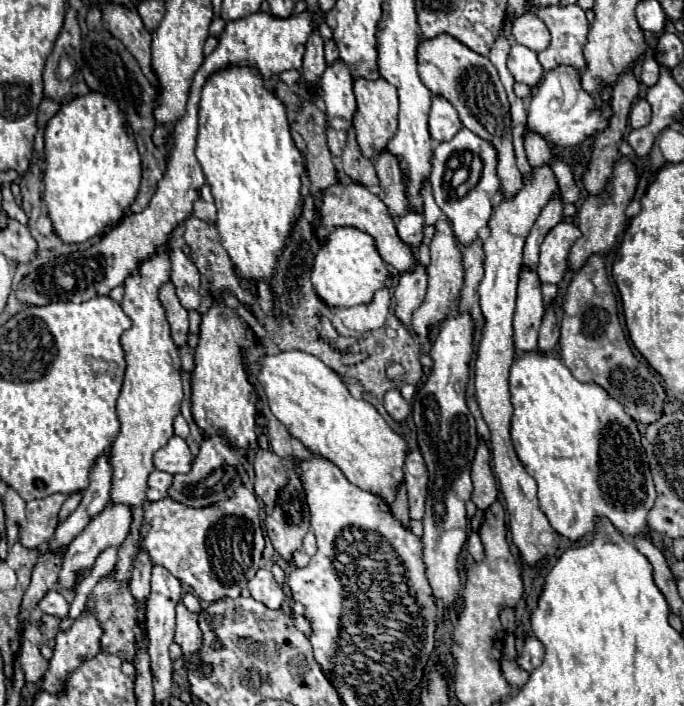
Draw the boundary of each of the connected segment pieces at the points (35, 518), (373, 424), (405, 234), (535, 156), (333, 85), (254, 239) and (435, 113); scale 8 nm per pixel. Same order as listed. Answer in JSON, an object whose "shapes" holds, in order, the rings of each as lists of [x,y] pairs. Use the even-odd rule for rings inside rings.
{"shapes":[[[[52,494],[42,500],[32,500],[26,506],[26,516],[20,522],[20,542],[26,548],[40,548],[52,538],[58,528],[58,510],[66,494]]],[[[292,350],[266,356],[258,380],[264,384],[272,414],[288,426],[308,450],[332,460],[360,490],[368,490],[394,504],[398,488],[404,480],[402,466],[408,446],[378,410],[364,398],[354,398],[340,376],[312,354]]],[[[408,210],[402,218],[396,218],[396,230],[400,234],[400,240],[410,246],[410,250],[416,254],[418,246],[422,242],[422,228],[424,228],[424,216]]],[[[524,134],[524,148],[526,148],[526,156],[532,168],[536,166],[548,166],[550,164],[550,146],[546,144],[544,138],[536,136],[536,134]]],[[[342,60],[330,64],[322,76],[322,94],[324,94],[324,104],[326,104],[326,118],[332,120],[332,118],[344,118],[348,122],[352,122],[352,114],[356,114],[356,98],[352,94],[352,76],[350,76],[350,70],[346,68],[346,64]]],[[[226,66],[208,76],[200,98],[196,156],[206,182],[212,188],[214,204],[218,208],[216,226],[232,264],[252,282],[270,280],[274,276],[278,254],[284,248],[284,236],[292,230],[292,220],[300,202],[300,176],[304,164],[290,134],[284,102],[276,98],[254,66]]],[[[432,96],[432,108],[430,108],[430,120],[428,120],[430,136],[436,142],[446,142],[456,136],[456,132],[462,128],[462,122],[458,118],[456,108],[440,96]]]]}

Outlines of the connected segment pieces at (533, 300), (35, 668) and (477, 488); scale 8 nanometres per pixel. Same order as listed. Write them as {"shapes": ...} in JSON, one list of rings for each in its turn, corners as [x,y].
{"shapes":[[[[522,270],[520,272],[520,282],[518,282],[516,314],[514,314],[514,346],[516,346],[516,354],[520,354],[520,350],[536,350],[538,328],[542,324],[542,316],[544,316],[544,302],[542,302],[542,294],[540,294],[538,274]]],[[[28,640],[20,646],[18,664],[24,672],[26,682],[40,682],[48,670],[48,660],[40,654],[40,648],[36,644],[30,644]]],[[[480,438],[476,456],[472,460],[472,482],[474,482],[472,502],[480,510],[486,510],[488,506],[492,506],[492,502],[496,502],[498,486],[496,486],[496,478],[490,468],[490,450],[488,450],[484,438]]]]}

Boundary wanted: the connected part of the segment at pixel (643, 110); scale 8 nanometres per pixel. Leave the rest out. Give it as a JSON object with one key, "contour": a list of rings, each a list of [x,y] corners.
{"contour":[[[638,100],[630,110],[630,126],[642,128],[650,122],[650,104],[646,100]]]}

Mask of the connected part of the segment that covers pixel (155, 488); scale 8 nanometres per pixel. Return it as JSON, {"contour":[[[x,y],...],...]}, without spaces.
{"contour":[[[154,470],[148,476],[148,492],[146,492],[148,500],[150,502],[156,502],[160,498],[166,498],[168,496],[168,486],[172,486],[172,474]]]}

